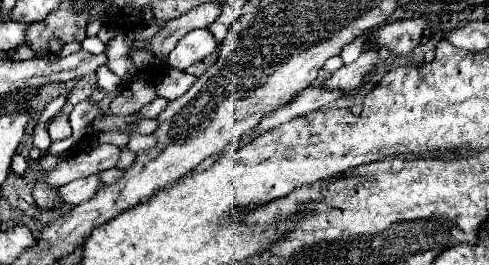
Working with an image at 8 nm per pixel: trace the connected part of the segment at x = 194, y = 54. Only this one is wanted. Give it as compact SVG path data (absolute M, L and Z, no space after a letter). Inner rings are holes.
M207 28L193 30L185 34L175 46L175 50L169 54L169 66L187 70L195 62L201 62L207 56L211 56L215 50L217 50L217 40Z

